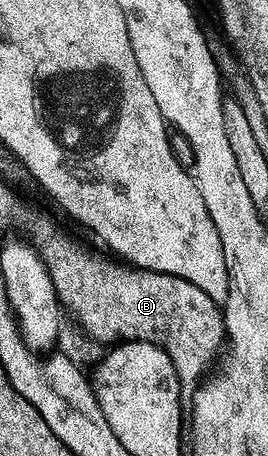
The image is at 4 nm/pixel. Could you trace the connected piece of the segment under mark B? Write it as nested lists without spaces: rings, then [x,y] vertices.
[[[48,216],[34,217],[28,224],[28,236],[31,247],[40,255],[50,274],[50,282],[54,282],[54,290],[61,305],[66,309],[67,315],[69,312],[73,316],[71,319],[74,324],[84,332],[88,340],[105,346],[125,340],[141,340],[166,350],[178,374],[181,401],[191,401],[192,395],[202,383],[204,367],[208,363],[211,365],[221,355],[226,344],[221,305],[216,304],[210,298],[210,294],[206,294],[206,290],[194,286],[194,282],[186,282],[186,278],[178,278],[165,272],[151,272],[121,262],[111,255],[108,257],[100,252],[91,252],[86,245],[79,244],[66,229],[59,228]]]

